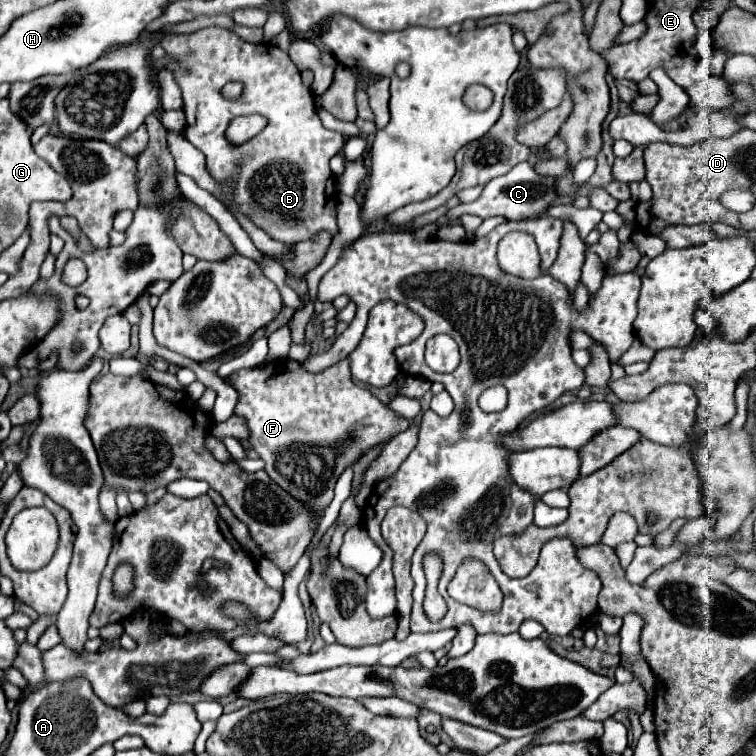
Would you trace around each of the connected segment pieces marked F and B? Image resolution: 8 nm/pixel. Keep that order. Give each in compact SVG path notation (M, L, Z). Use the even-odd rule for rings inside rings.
M275 359L259 367L239 369L227 377L227 383L239 393L233 415L245 421L249 431L247 443L265 461L267 475L275 483L281 483L285 491L297 499L303 499L303 503L309 503L309 507L317 511L323 511L331 503L335 483L347 467L355 465L359 457L373 447L387 443L393 435L409 427L405 417L397 415L367 389L351 381L347 359L327 367L321 373L309 373L299 361L293 359Z
M207 27L191 35L173 35L163 39L161 45L167 51L169 59L153 61L153 67L157 69L167 67L173 71L183 91L183 103L185 103L183 109L187 117L185 137L205 155L209 173L215 179L225 181L237 173L235 169L237 161L245 163L241 173L237 175L237 187L235 187L237 209L245 213L257 227L261 227L273 239L283 243L293 245L305 241L321 229L327 229L329 233L335 235L337 195L335 195L335 175L329 169L329 159L343 149L345 137L337 131L329 131L323 127L317 115L313 93L307 87L303 87L299 69L289 59L289 55L271 43L247 43L221 27ZM229 81L241 81L245 85L243 95L235 101L227 101L221 97L221 87ZM253 113L265 115L269 119L267 127L243 145L233 145L231 141L227 141L225 137L227 125L239 115L253 115Z

